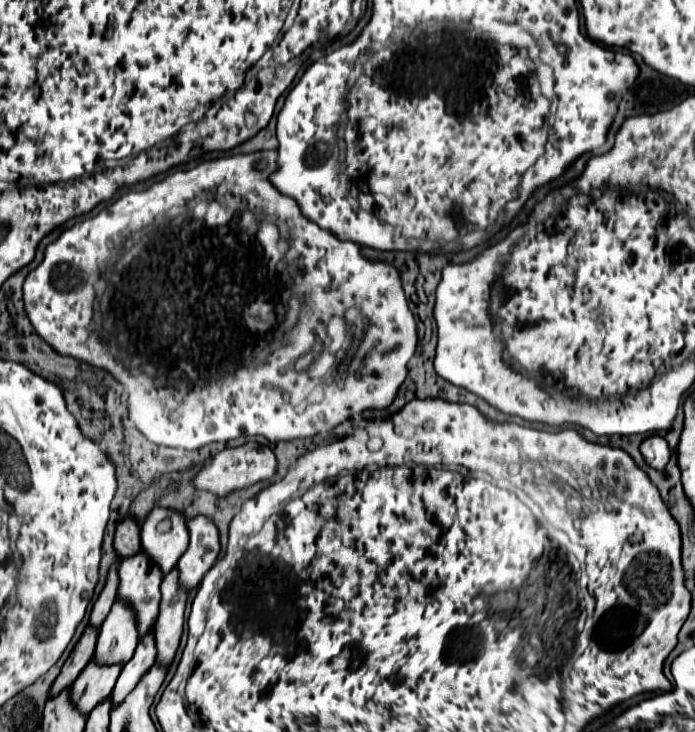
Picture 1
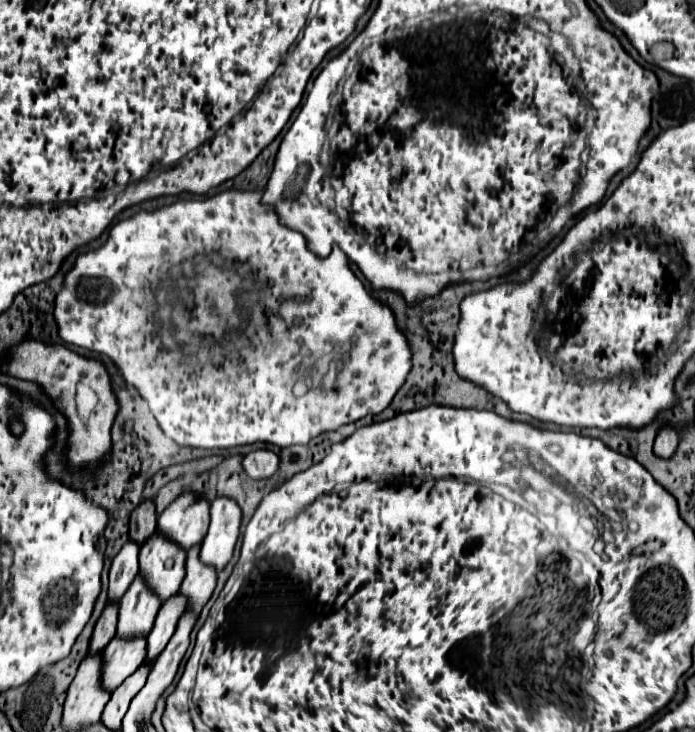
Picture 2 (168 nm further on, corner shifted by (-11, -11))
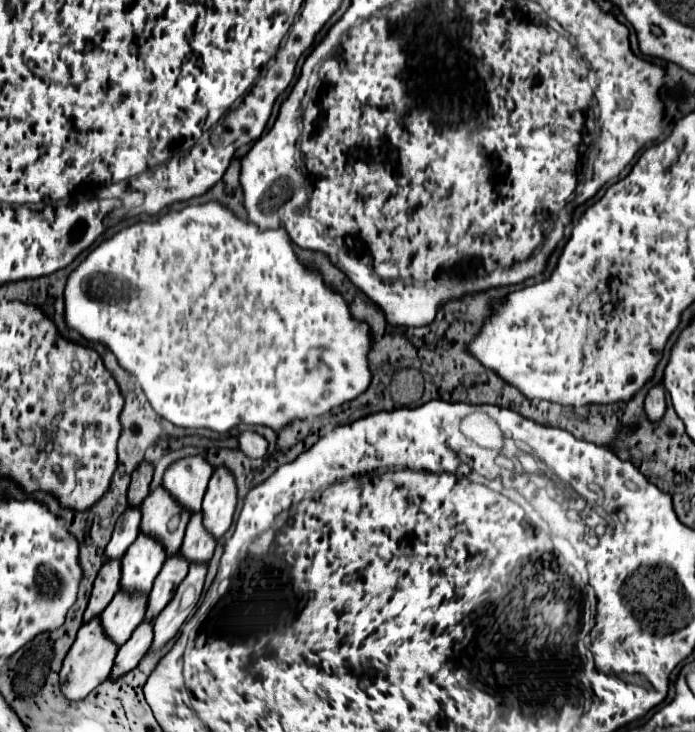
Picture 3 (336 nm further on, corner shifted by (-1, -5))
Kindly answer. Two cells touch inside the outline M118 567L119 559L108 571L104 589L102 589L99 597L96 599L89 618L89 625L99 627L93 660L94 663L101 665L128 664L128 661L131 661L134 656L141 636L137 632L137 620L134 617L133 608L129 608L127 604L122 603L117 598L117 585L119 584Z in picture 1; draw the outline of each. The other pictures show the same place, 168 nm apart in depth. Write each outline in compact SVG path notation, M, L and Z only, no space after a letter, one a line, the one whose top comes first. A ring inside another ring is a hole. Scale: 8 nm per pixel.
M119 559L111 566L110 571L108 571L108 577L106 579L106 583L104 585L104 589L102 589L99 597L96 599L94 603L94 607L92 607L91 615L89 618L89 625L93 625L93 627L99 627L102 625L108 613L110 613L110 609L114 601L117 601L117 585L119 584L119 576L118 576L118 567L119 567Z
M119 599L114 601L110 613L99 625L94 663L128 664L134 656L140 636L133 608Z

